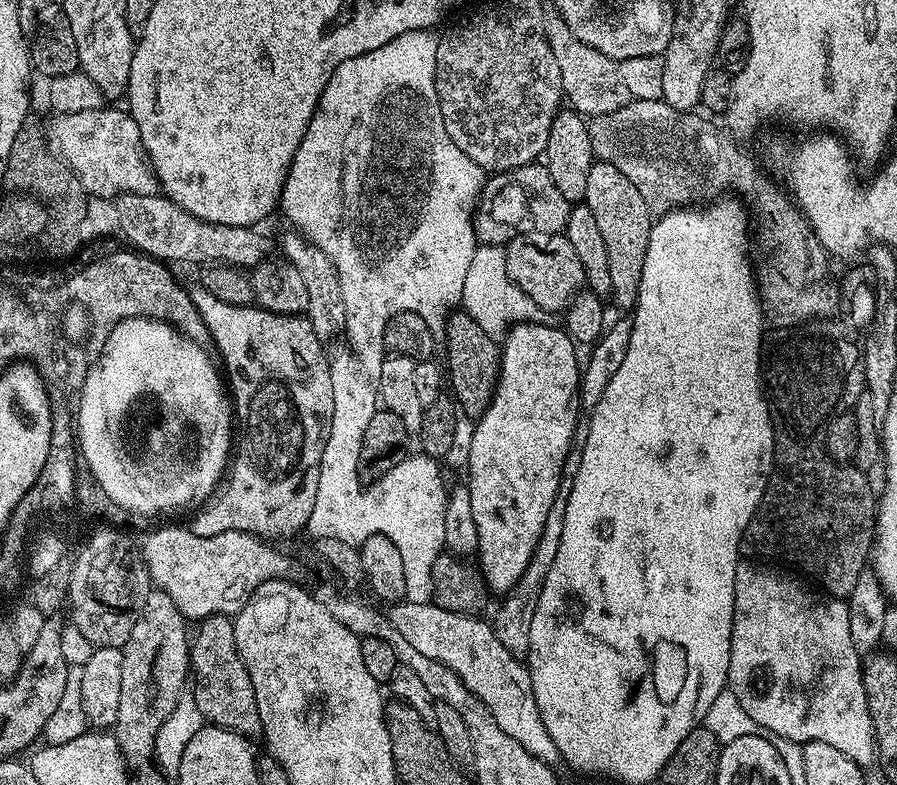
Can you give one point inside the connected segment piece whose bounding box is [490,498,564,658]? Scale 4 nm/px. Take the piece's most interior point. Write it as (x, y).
(512, 622)

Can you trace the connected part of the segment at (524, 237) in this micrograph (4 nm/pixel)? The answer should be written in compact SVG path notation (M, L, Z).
M525 232L513 236L504 248L508 277L546 314L563 313L576 295L585 287L582 262L567 235Z

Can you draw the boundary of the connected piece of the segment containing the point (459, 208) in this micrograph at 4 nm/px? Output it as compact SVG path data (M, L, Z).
M419 28L416 32L407 32L394 42L386 42L386 46L378 46L378 50L370 50L366 54L358 54L358 58L346 58L338 70L326 82L326 90L322 90L322 98L314 110L314 118L310 118L310 126L306 126L306 134L294 154L294 162L288 171L288 177L284 183L284 189L280 195L279 207L284 208L289 220L308 239L313 240L320 249L330 258L334 270L338 274L338 282L342 286L342 302L346 302L346 326L344 332L348 336L348 348L352 351L352 360L348 368L352 376L333 375L332 389L334 390L334 414L332 425L328 431L328 441L322 454L322 466L318 478L318 498L314 498L314 510L310 510L307 531L313 532L316 540L322 538L338 538L341 542L359 546L371 536L385 536L398 546L398 550L406 554L406 596L405 599L415 604L429 603L434 596L435 584L432 581L432 571L436 560L445 551L444 539L446 538L446 502L449 489L444 488L444 476L440 473L441 465L432 457L423 454L409 454L398 466L394 466L385 476L371 481L367 486L360 475L360 455L362 454L362 438L366 438L366 426L370 426L370 418L378 410L378 381L382 362L386 359L384 347L384 331L387 324L399 312L414 311L426 320L433 330L442 330L448 325L448 317L462 301L462 286L466 286L466 274L470 267L470 261L474 259L478 247L476 238L476 225L474 213L476 201L480 198L480 192L486 183L485 169L478 167L470 157L446 134L446 126L442 122L442 110L438 102L438 90L436 89L436 59L438 58L438 46L440 45L435 31Z

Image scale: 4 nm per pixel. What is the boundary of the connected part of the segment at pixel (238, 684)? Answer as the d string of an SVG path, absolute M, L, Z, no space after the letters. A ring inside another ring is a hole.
M207 616L195 625L190 636L190 680L196 683L190 688L190 693L197 703L205 721L211 727L225 728L249 738L259 737L262 733L262 718L258 714L254 682L250 682L250 674L240 657L236 645L236 625L226 616Z

